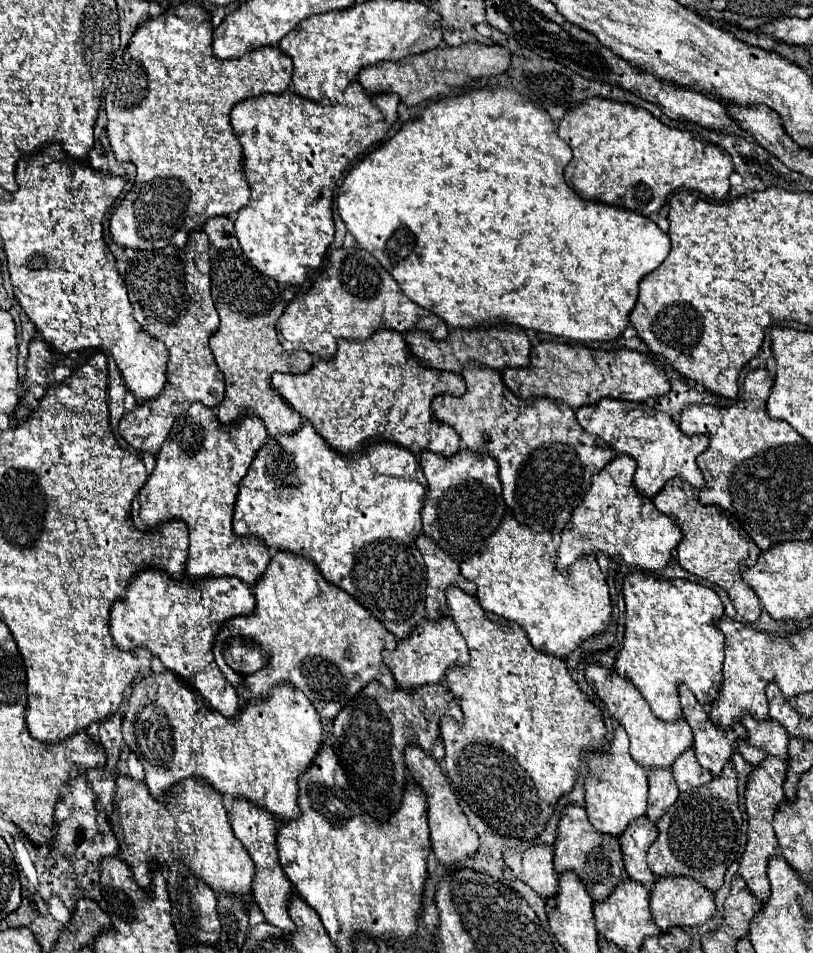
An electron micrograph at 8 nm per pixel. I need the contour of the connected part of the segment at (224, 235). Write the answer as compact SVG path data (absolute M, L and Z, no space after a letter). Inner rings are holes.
M216 216L212 220L208 220L204 224L204 232L208 234L210 242L216 246L216 248L226 248L226 246L232 246L236 234L234 234L234 222L230 218L224 218L224 216Z

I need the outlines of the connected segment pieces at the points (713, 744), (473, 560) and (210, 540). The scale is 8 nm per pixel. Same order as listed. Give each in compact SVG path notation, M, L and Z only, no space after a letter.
M680 684L678 694L680 694L682 712L694 732L696 758L702 768L710 770L712 776L718 776L724 764L732 758L736 740L746 736L746 728L740 724L740 718L738 718L730 728L722 730L710 720L706 708L698 704L696 696L684 684Z
M512 512L502 518L498 530L484 542L486 548L460 562L460 570L468 580L478 584L476 596L484 610L506 620L518 622L532 646L556 658L566 658L582 640L602 634L610 624L612 606L608 586L596 556L580 556L566 574L556 568L556 554L550 532L530 532L518 524Z
M194 402L190 410L186 410L178 420L174 422L166 442L162 444L156 466L152 474L148 476L146 484L140 488L140 492L132 500L132 520L138 530L154 530L156 524L162 524L172 518L182 518L190 528L190 548L188 548L188 560L186 560L186 574L192 580L204 578L204 576L238 576L246 584L254 586L256 580L262 576L270 562L270 552L266 544L258 538L238 538L232 530L232 514L234 514L234 502L238 494L238 484L246 476L250 462L254 460L256 452L266 442L268 432L260 418L256 416L244 416L244 420L232 422L232 424L220 424L214 410L204 408L204 404Z

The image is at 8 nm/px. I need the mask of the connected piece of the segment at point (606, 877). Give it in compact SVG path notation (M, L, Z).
M570 804L566 808L566 816L562 816L558 822L558 836L554 842L554 868L558 874L566 870L576 872L588 888L592 900L604 900L618 886L618 882L628 878L618 840L614 836L602 836L590 824L586 810L576 804Z

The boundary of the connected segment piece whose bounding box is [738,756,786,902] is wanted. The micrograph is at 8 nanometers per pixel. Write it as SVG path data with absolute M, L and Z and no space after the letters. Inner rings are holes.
M768 756L748 774L748 782L746 782L746 802L744 804L746 804L746 814L748 814L748 844L742 854L738 874L746 880L748 890L760 902L766 902L768 900L766 896L770 896L766 868L768 868L768 858L776 854L776 848L778 848L774 828L772 828L772 816L778 804L784 800L784 790L782 790L784 778L786 778L786 764L782 764L782 760L774 760L774 756Z

